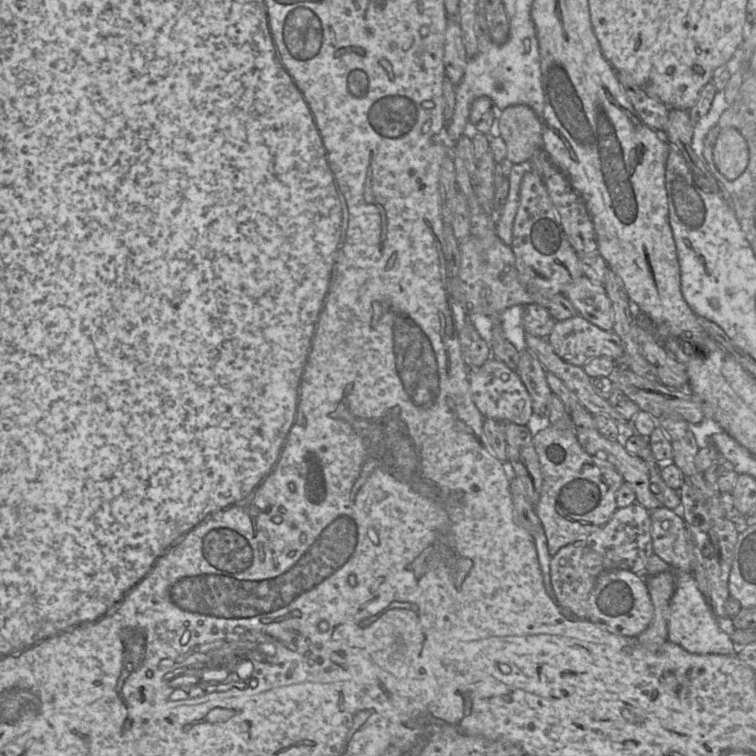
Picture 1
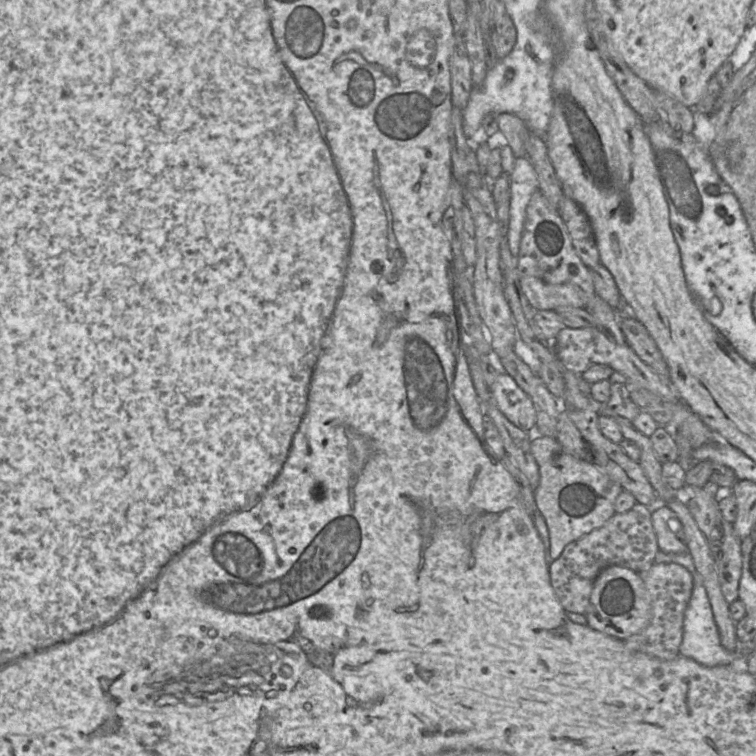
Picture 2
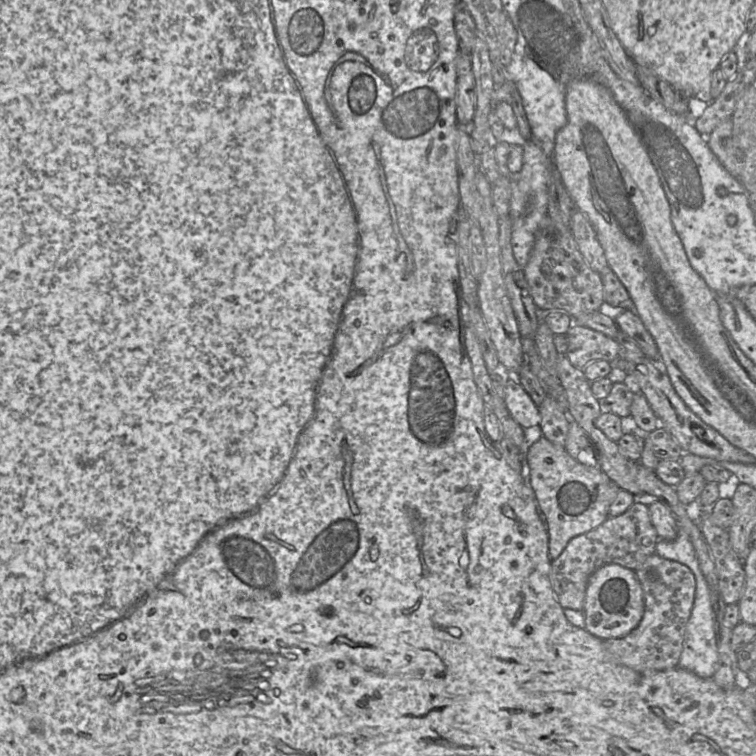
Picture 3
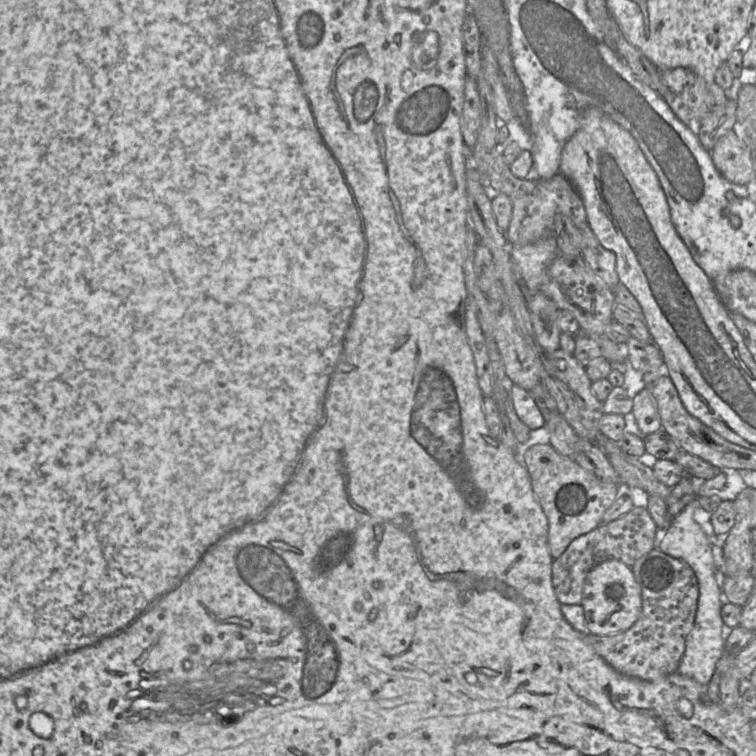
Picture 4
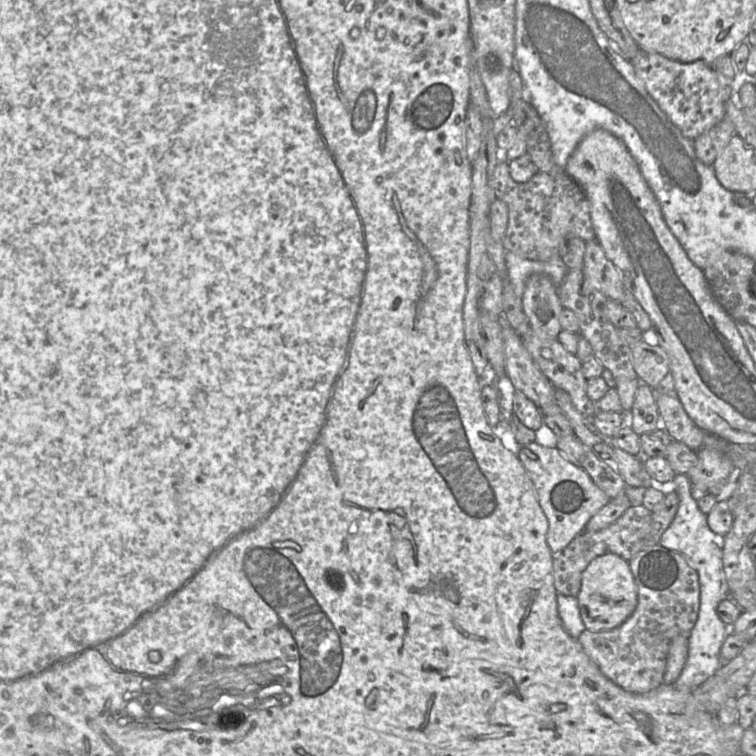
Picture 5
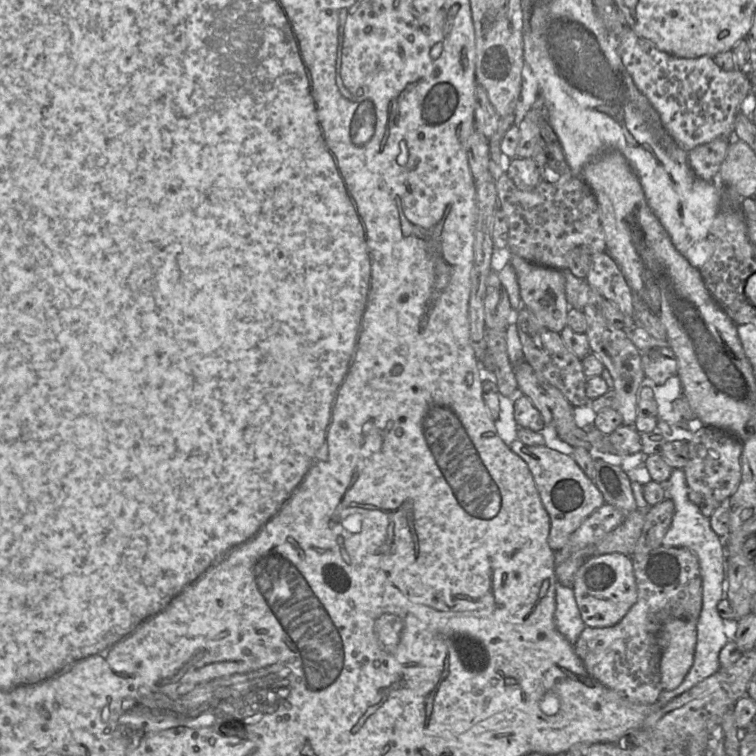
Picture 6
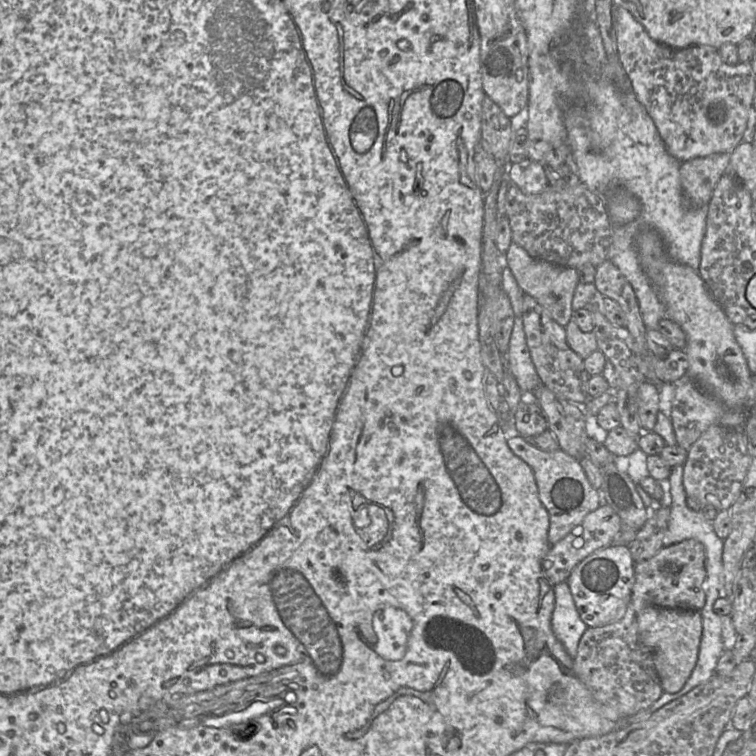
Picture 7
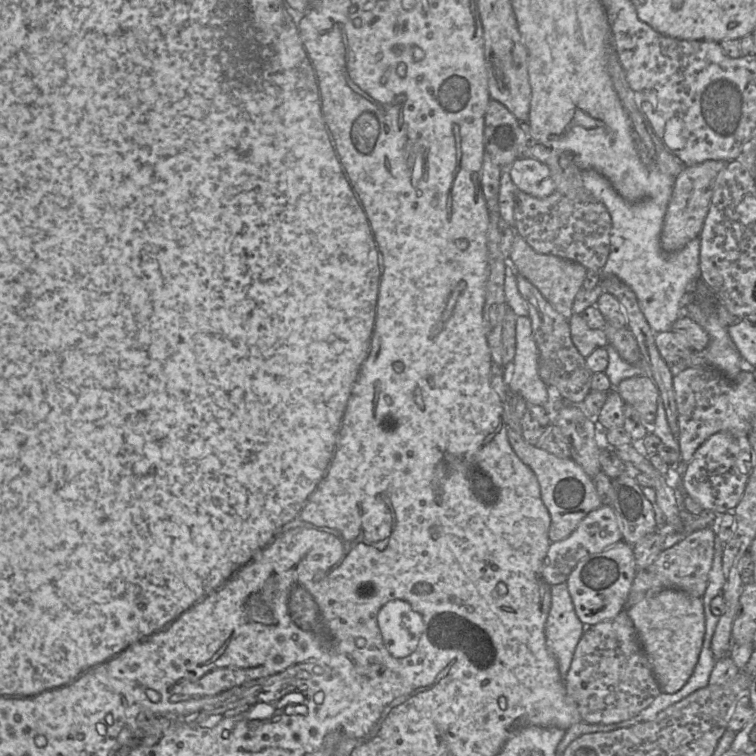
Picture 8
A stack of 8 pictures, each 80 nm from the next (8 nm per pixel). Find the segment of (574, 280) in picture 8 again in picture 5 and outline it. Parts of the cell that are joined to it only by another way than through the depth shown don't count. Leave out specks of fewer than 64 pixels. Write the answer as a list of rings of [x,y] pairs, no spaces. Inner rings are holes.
[[[544,274],[530,276],[521,300],[530,327],[542,337],[558,339],[563,330],[559,318],[564,308],[552,280]]]

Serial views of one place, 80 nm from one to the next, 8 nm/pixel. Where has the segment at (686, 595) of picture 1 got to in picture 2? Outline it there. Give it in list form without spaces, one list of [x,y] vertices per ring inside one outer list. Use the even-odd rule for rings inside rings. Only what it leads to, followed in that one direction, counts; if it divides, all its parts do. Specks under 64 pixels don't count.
[[[658,550],[654,558],[654,563],[671,562],[684,566],[693,577],[693,590],[684,614],[683,638],[680,645],[680,655],[690,658],[705,667],[737,665],[738,663],[743,663],[742,647],[739,647],[739,649],[735,652],[731,652],[726,650],[721,645],[720,636],[714,620],[710,601],[703,585],[702,578],[695,568],[691,555],[688,553],[688,551],[676,554],[666,553]]]

